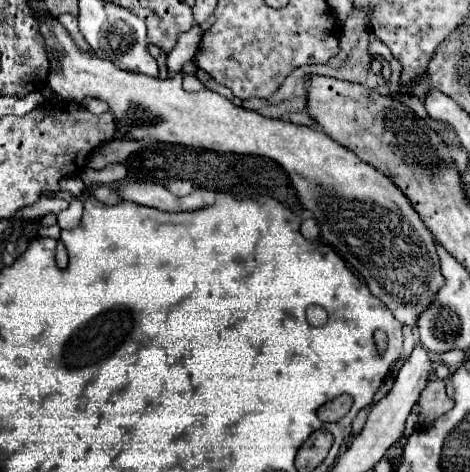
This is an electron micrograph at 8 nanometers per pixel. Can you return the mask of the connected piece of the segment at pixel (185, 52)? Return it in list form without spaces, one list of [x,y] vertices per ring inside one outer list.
[[[194,27],[188,33],[180,35],[176,49],[168,55],[168,77],[174,77],[182,69],[182,65],[186,61],[194,59],[194,53],[198,49],[200,37],[202,37],[202,29],[200,27]]]

